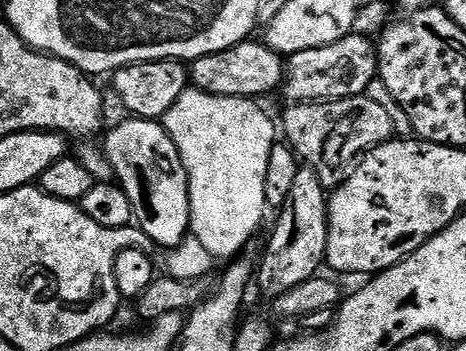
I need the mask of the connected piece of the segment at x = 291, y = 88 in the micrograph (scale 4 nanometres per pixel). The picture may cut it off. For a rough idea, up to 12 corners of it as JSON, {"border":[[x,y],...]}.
{"border":[[361,32],[287,59],[292,104],[363,95],[378,50]]}

